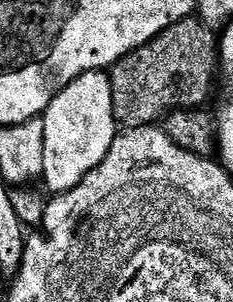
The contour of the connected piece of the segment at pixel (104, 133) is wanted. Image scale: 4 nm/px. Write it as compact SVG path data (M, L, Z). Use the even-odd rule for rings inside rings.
M103 70L81 74L55 95L41 118L45 122L42 183L47 183L48 193L68 192L103 161L105 154L109 154L109 146L113 146L115 141L117 125L110 75Z

